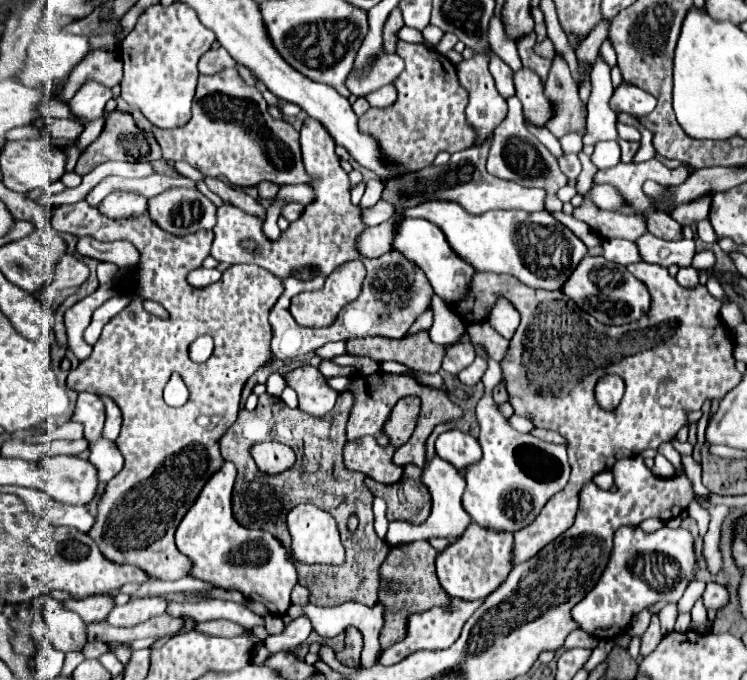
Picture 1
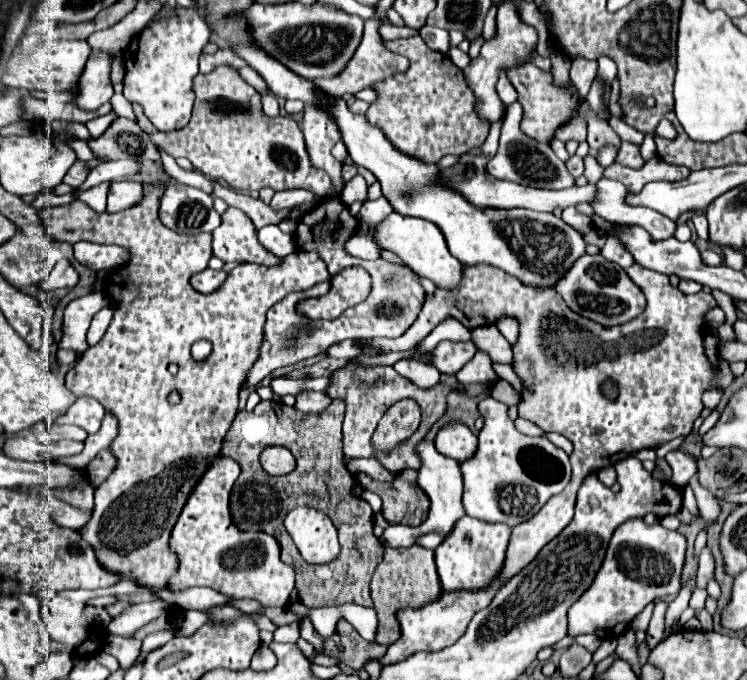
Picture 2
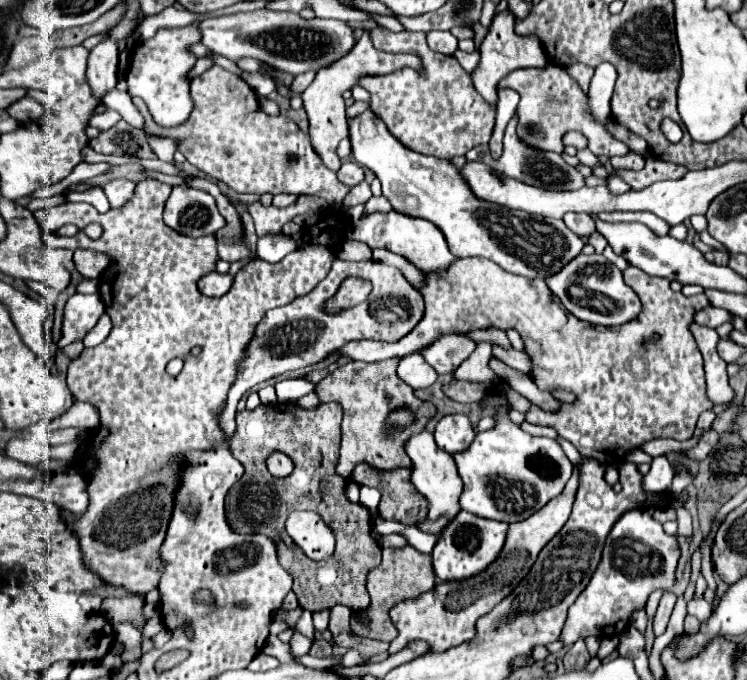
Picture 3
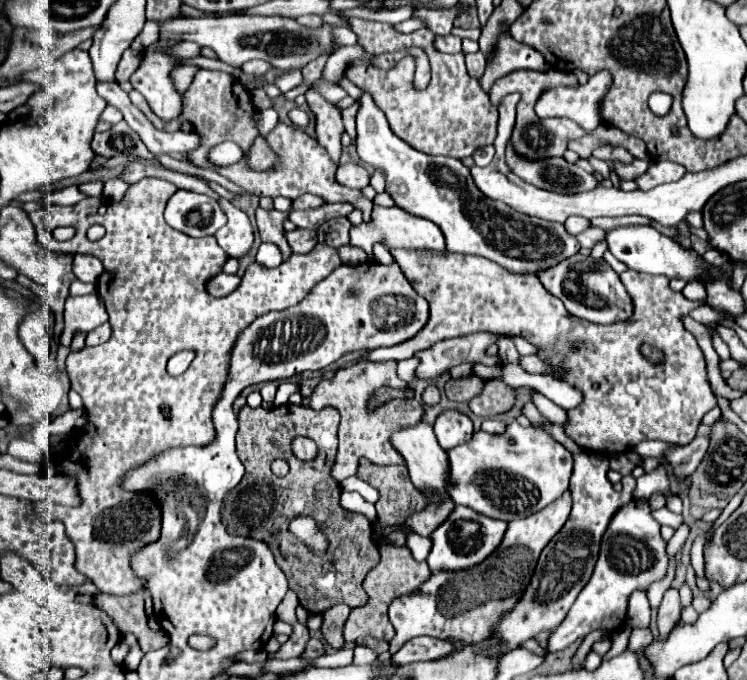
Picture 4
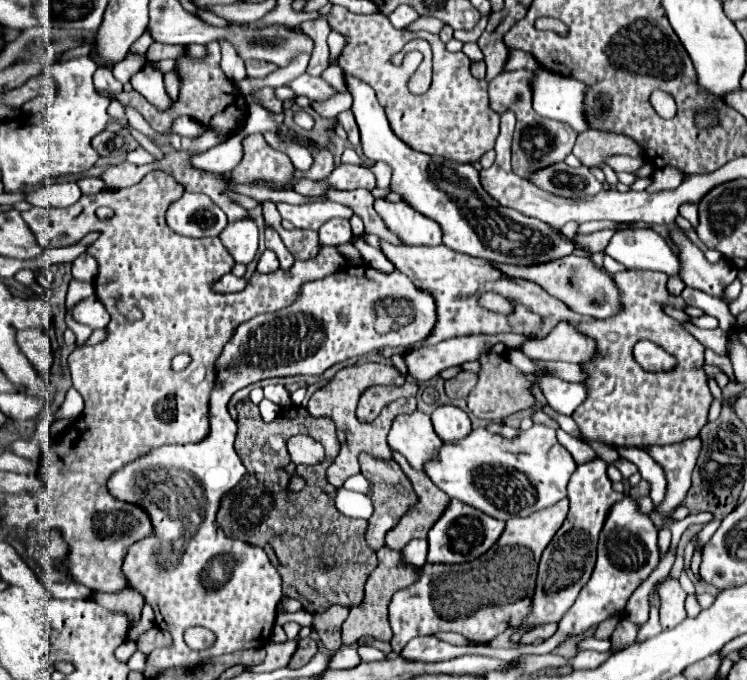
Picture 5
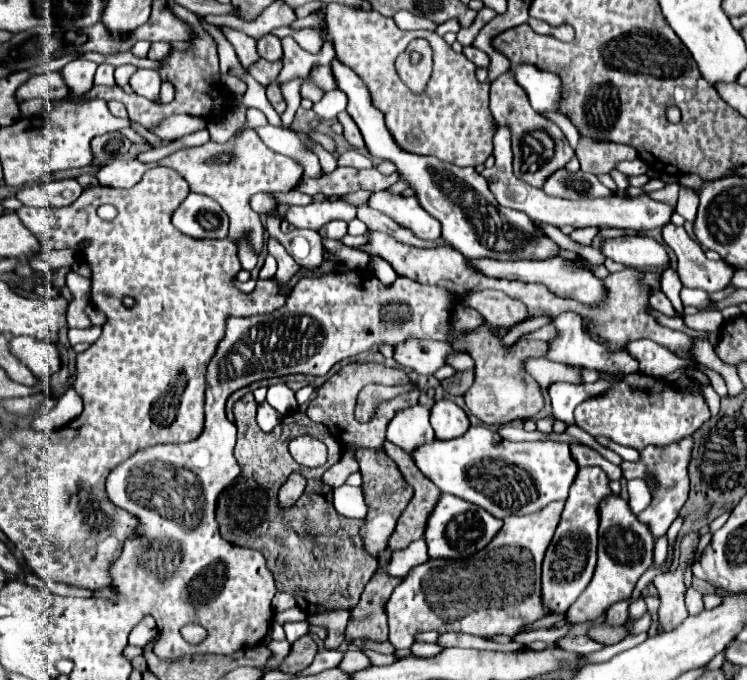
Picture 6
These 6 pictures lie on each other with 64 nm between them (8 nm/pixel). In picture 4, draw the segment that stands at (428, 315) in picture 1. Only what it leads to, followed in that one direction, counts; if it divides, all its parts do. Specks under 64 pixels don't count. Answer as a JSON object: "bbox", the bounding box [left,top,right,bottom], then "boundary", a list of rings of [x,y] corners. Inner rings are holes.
{"bbox":[366,248,716,654],"boundary":[[[390,248],[390,254],[392,254],[394,262],[396,262],[396,264],[402,268],[402,272],[406,274],[406,278],[410,280],[410,284],[414,286],[414,290],[420,292],[420,294],[430,302],[430,320],[428,320],[428,324],[424,326],[424,330],[422,330],[418,336],[414,336],[414,338],[402,342],[400,346],[376,348],[376,350],[368,352],[368,356],[366,356],[368,360],[386,362],[386,360],[412,358],[418,350],[430,348],[432,344],[436,344],[436,342],[440,342],[440,340],[464,336],[464,334],[470,334],[470,332],[507,332],[507,334],[502,334],[502,336],[510,336],[510,338],[513,336],[522,336],[522,338],[526,338],[528,342],[532,342],[532,344],[536,344],[536,346],[540,348],[540,354],[538,354],[538,356],[540,356],[542,360],[546,360],[546,362],[552,364],[552,366],[562,366],[562,368],[566,368],[566,370],[568,370],[566,380],[568,380],[572,386],[576,386],[576,388],[584,394],[582,404],[576,406],[574,410],[568,410],[570,424],[564,428],[566,434],[568,434],[578,446],[582,446],[582,448],[586,448],[586,450],[590,450],[590,452],[606,454],[606,456],[624,454],[624,452],[632,450],[636,444],[640,444],[642,440],[660,440],[660,442],[668,442],[668,444],[688,444],[688,442],[694,440],[696,430],[698,430],[698,426],[700,426],[700,422],[702,422],[702,416],[704,416],[710,408],[716,406],[716,396],[714,396],[714,392],[712,392],[712,388],[710,388],[710,382],[708,382],[708,376],[706,376],[704,354],[702,354],[702,350],[700,350],[696,338],[682,326],[682,316],[688,314],[692,308],[698,308],[700,304],[698,304],[698,302],[690,302],[690,300],[686,300],[680,292],[670,290],[666,276],[640,274],[640,272],[636,272],[636,270],[626,270],[626,272],[622,272],[622,274],[620,274],[620,280],[622,280],[622,284],[626,286],[628,296],[632,296],[632,302],[640,302],[640,308],[636,308],[636,312],[634,312],[628,320],[624,320],[624,322],[616,322],[616,324],[592,324],[592,322],[588,322],[588,320],[580,320],[580,318],[572,316],[556,296],[548,294],[548,290],[540,284],[540,280],[538,280],[536,276],[532,276],[532,274],[512,274],[512,272],[508,272],[506,268],[500,268],[498,264],[492,264],[492,260],[484,260],[484,258],[480,258],[480,256],[460,256],[460,254],[454,254],[454,252],[448,252],[448,250],[444,250],[444,252],[428,252],[428,250],[398,250],[398,248]],[[642,344],[656,344],[656,346],[664,352],[666,362],[654,366],[654,364],[650,364],[648,360],[644,360],[644,356],[640,354],[640,346],[642,346]],[[566,492],[560,500],[552,502],[544,510],[528,518],[508,522],[508,530],[504,534],[504,540],[500,542],[500,556],[496,548],[492,556],[468,570],[432,572],[432,576],[424,584],[420,584],[416,592],[392,600],[390,622],[396,630],[396,636],[390,640],[390,652],[396,654],[410,638],[422,634],[458,642],[458,646],[486,640],[494,632],[502,616],[510,612],[516,606],[516,600],[520,600],[520,596],[524,594],[524,588],[532,578],[542,548],[564,526],[570,516],[570,508],[572,498],[570,492]]]}

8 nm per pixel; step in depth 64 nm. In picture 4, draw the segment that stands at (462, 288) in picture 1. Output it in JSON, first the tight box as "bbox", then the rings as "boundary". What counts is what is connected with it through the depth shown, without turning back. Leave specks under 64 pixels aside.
{"bbox":[350,206,444,252],"boundary":[[[374,206],[372,210],[372,220],[366,224],[362,222],[358,228],[352,228],[350,232],[352,238],[352,246],[362,248],[364,252],[368,252],[374,242],[382,242],[388,248],[430,248],[430,250],[444,250],[444,236],[440,232],[440,228],[424,218],[412,216],[408,212],[402,212],[402,208],[392,206],[392,208],[384,208],[384,206]]]}

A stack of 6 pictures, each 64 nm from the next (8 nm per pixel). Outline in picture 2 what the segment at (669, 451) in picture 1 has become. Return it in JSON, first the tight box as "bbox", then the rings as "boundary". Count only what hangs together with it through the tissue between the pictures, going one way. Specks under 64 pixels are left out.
{"bbox":[666,450,696,488],"boundary":[[[678,450],[668,452],[666,462],[668,462],[670,468],[672,468],[672,478],[670,478],[672,486],[674,486],[674,488],[686,488],[688,482],[690,482],[690,478],[696,474],[696,462],[694,462],[692,458],[684,456],[684,454],[678,452]]]}

